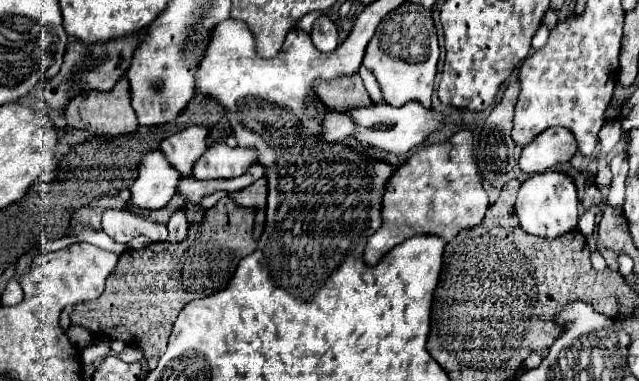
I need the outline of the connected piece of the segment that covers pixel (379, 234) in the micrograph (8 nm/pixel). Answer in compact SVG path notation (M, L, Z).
M461 130L451 140L415 150L385 184L381 198L383 224L367 240L363 260L375 266L391 248L417 234L435 234L443 240L453 240L461 230L477 226L489 206L487 192L481 186L477 164L473 160L473 136Z

